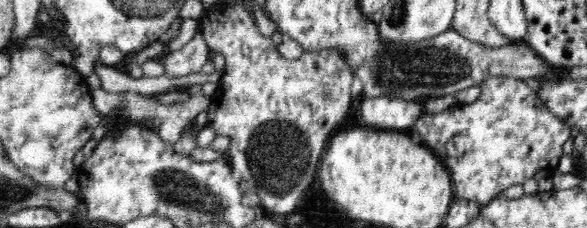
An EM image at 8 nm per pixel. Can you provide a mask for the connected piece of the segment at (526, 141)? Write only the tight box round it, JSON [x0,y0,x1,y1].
[415,76,571,206]

